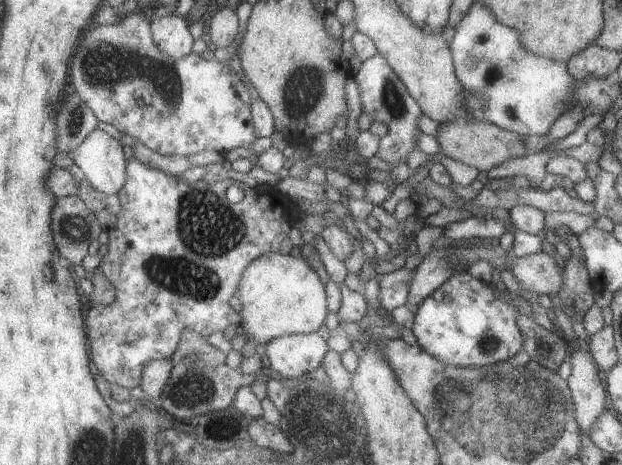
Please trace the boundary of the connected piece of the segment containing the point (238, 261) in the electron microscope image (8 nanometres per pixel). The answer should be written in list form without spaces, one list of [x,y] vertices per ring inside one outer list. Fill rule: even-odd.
[[[134,157],[128,163],[128,181],[118,194],[122,201],[122,208],[117,214],[115,228],[109,230],[110,252],[103,256],[101,260],[95,261],[104,277],[111,283],[115,291],[115,299],[109,306],[100,306],[96,312],[90,312],[86,319],[86,326],[89,330],[89,343],[92,347],[96,370],[111,385],[119,384],[127,389],[135,389],[135,387],[141,387],[144,369],[149,362],[169,360],[175,355],[177,343],[179,343],[185,327],[198,332],[201,336],[208,337],[214,333],[225,331],[231,323],[241,324],[242,315],[238,311],[233,311],[229,299],[233,297],[233,293],[239,291],[241,278],[244,277],[244,271],[248,265],[259,258],[260,255],[271,252],[289,254],[293,251],[293,239],[289,237],[289,235],[293,235],[293,219],[290,219],[289,215],[285,215],[285,211],[281,210],[281,203],[277,203],[277,195],[273,195],[273,191],[261,191],[261,187],[246,187],[238,184],[237,181],[224,178],[215,182],[212,187],[202,179],[190,184],[176,179],[171,174],[151,169]],[[232,184],[235,184],[244,193],[240,202],[233,203],[233,201],[227,199],[227,189]]]

